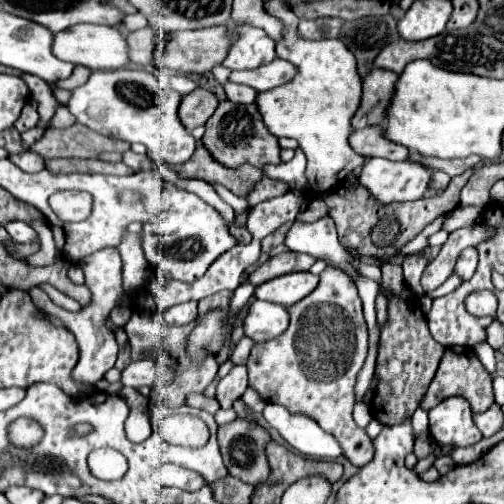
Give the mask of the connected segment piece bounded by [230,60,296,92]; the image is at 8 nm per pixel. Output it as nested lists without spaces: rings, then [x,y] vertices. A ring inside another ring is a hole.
[[[272,60],[270,64],[262,64],[260,68],[254,68],[254,70],[232,72],[230,80],[234,80],[236,84],[246,84],[250,88],[256,88],[258,92],[264,92],[290,82],[294,74],[296,74],[296,68],[290,62]]]

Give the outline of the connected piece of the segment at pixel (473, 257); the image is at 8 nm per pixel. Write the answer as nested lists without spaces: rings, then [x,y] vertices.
[[[470,246],[470,248],[460,252],[460,256],[456,260],[456,266],[454,266],[454,274],[458,274],[458,278],[462,282],[466,282],[466,280],[470,280],[474,276],[476,264],[478,264],[478,252]]]

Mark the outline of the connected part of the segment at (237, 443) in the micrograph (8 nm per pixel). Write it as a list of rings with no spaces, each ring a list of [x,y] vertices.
[[[236,418],[230,424],[218,426],[218,446],[220,446],[228,474],[246,482],[246,484],[252,484],[252,486],[258,486],[270,474],[270,466],[268,466],[268,460],[266,460],[266,454],[264,454],[266,442],[270,442],[270,434],[254,422]]]

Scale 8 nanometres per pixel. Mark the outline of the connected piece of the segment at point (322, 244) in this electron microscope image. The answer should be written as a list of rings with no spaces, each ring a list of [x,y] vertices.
[[[324,216],[322,220],[312,222],[312,224],[294,222],[292,228],[288,230],[284,244],[294,252],[306,252],[306,254],[312,254],[314,258],[326,256],[332,262],[340,264],[348,274],[356,274],[356,270],[350,266],[352,256],[338,242],[336,226],[330,216]]]

